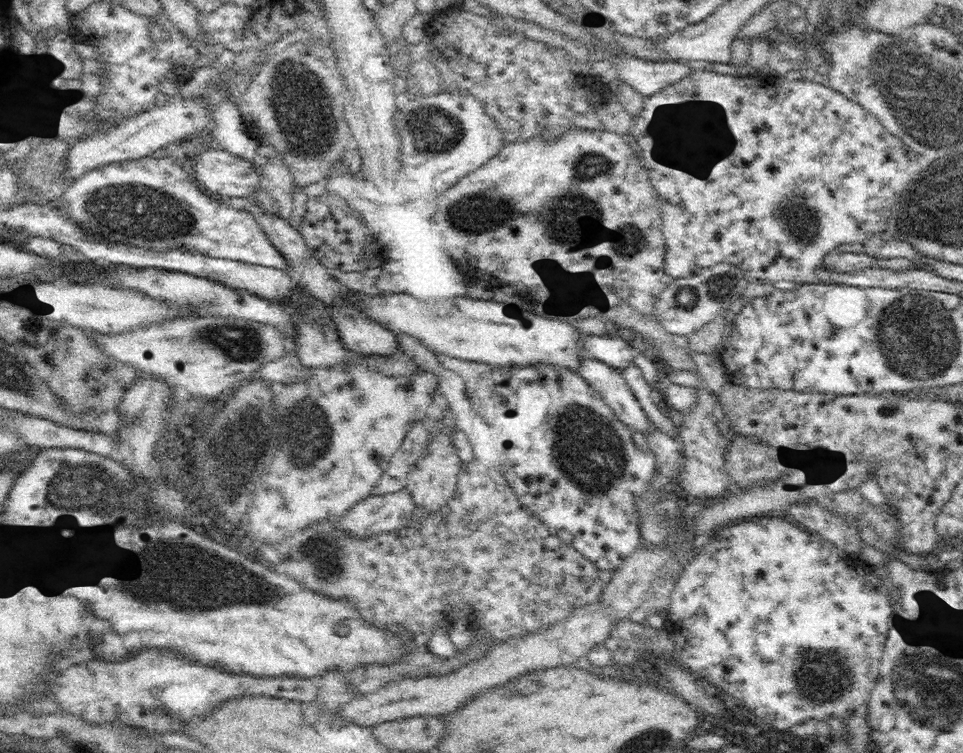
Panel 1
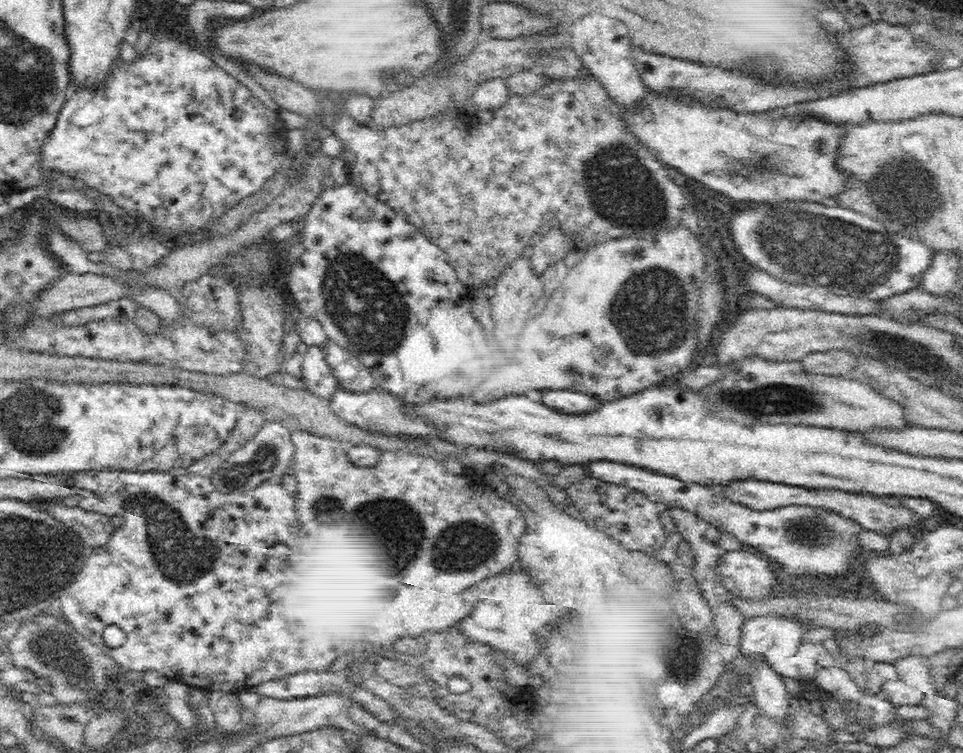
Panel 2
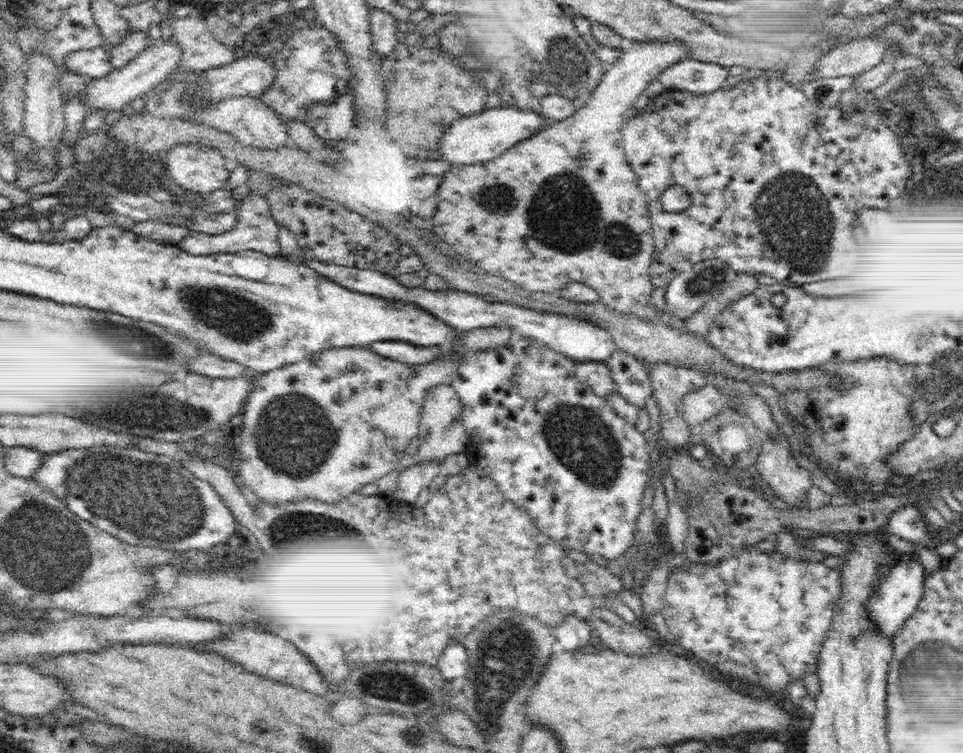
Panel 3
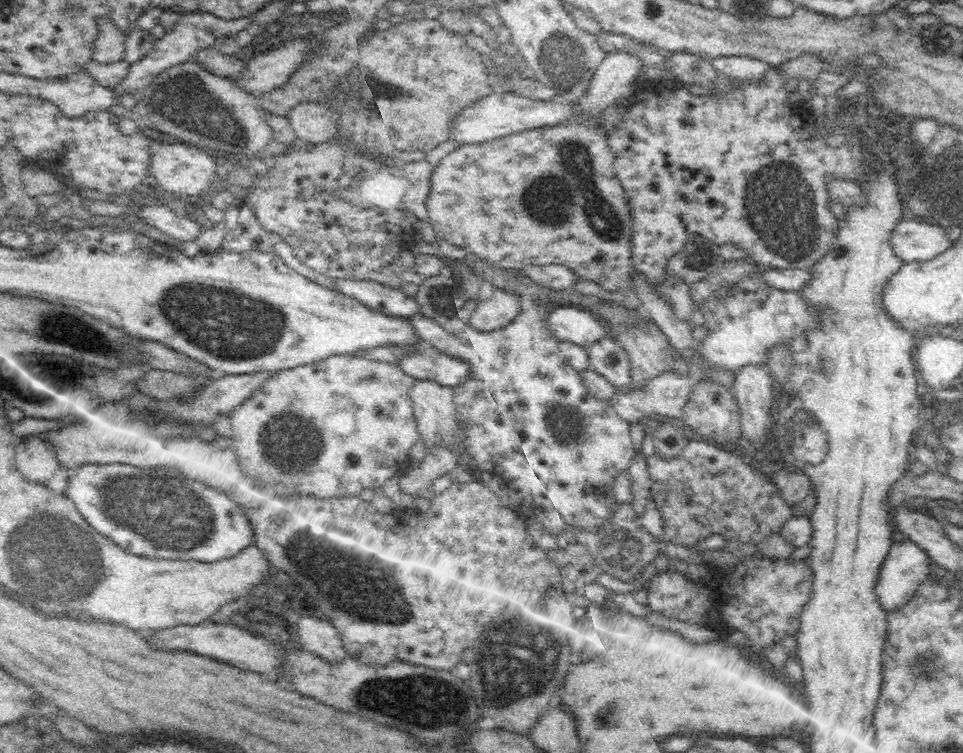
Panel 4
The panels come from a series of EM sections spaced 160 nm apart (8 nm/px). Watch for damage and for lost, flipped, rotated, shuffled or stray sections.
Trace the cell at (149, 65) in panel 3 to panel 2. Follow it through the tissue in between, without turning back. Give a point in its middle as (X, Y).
(951, 628)

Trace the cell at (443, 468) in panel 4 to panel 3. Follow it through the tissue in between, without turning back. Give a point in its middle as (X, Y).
(412, 482)

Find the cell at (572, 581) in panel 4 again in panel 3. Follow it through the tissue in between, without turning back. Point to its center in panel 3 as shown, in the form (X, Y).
(601, 581)

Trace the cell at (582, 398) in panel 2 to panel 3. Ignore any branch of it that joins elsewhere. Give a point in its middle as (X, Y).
(396, 350)

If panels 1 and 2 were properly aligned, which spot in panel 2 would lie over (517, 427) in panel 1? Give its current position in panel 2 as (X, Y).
(434, 324)

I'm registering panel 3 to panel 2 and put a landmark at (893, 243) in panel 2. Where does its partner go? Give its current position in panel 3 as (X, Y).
(57, 500)

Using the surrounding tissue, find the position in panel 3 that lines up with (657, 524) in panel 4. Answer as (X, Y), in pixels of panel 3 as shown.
(667, 537)

